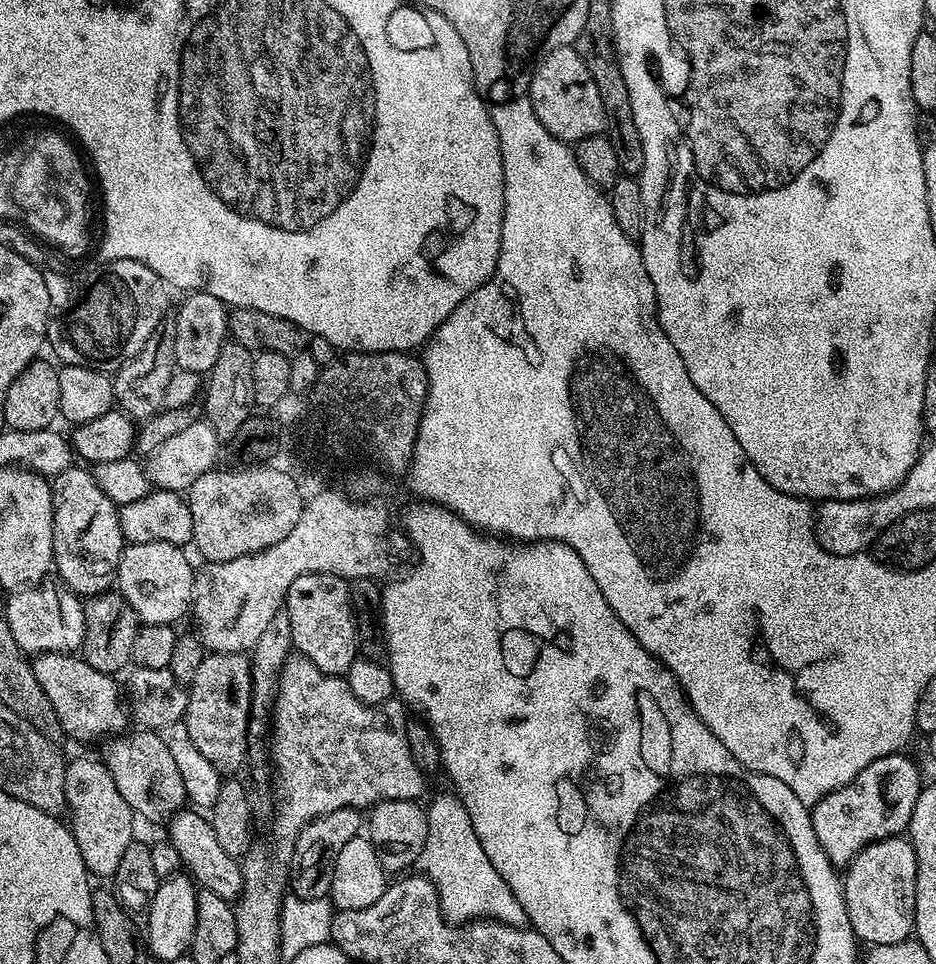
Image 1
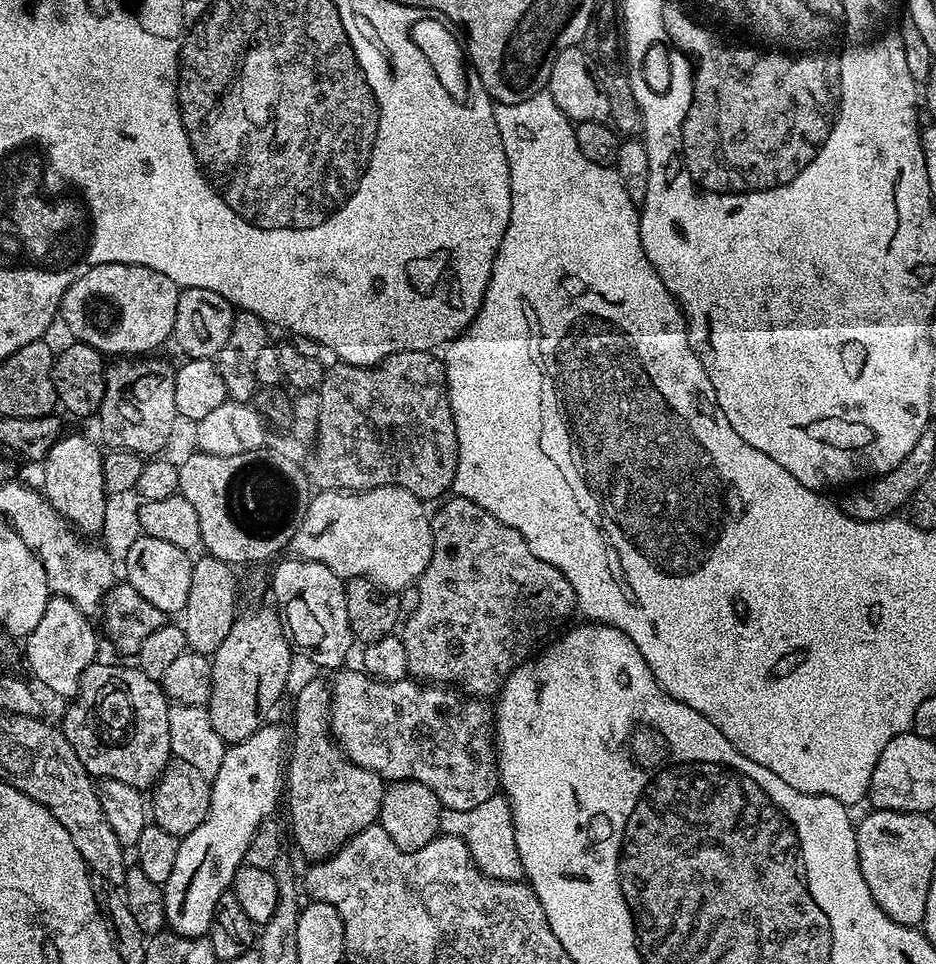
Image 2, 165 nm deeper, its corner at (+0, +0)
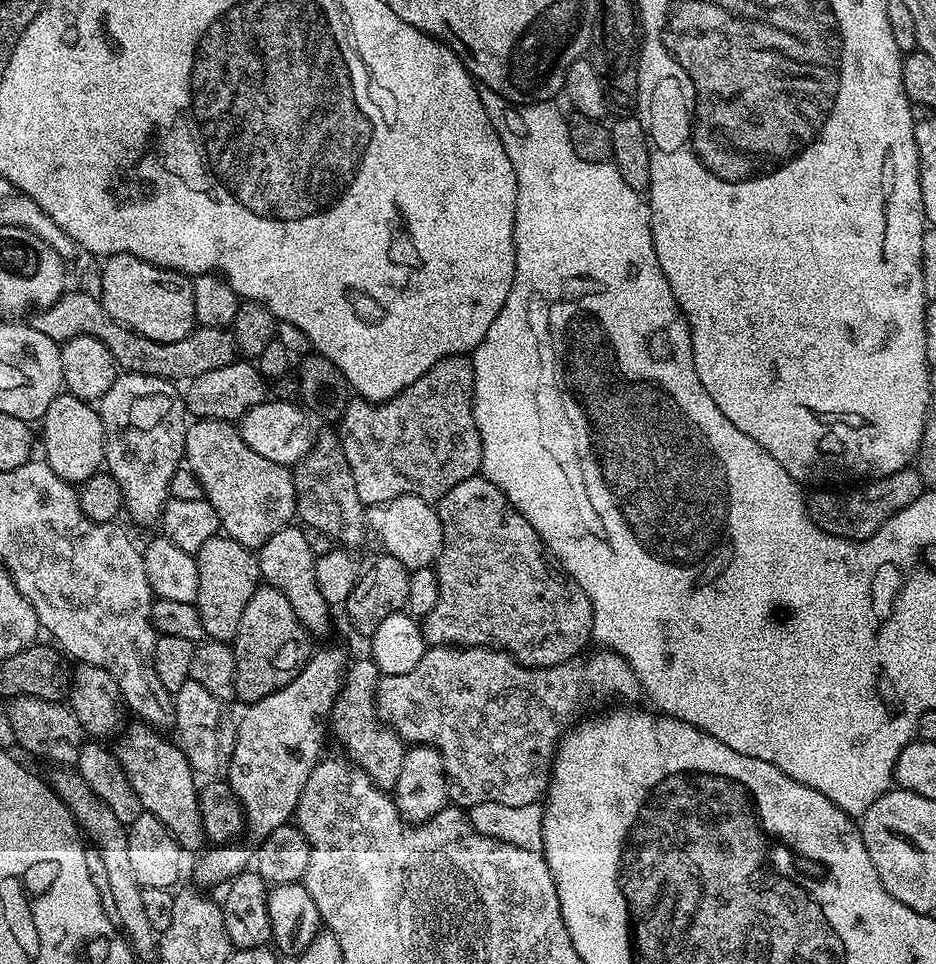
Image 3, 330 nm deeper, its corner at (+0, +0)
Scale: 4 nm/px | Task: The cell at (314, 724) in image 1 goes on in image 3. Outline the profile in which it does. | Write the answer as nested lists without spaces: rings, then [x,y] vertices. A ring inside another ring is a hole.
[[[432,646],[410,674],[380,677],[376,713],[409,745],[428,744],[442,754],[444,773],[448,775],[448,799],[453,805],[467,810],[482,802],[502,802],[502,806],[534,804],[548,791],[557,746],[564,733],[581,719],[580,711],[587,704],[604,704],[615,692],[624,702],[641,699],[640,683],[626,658],[616,652],[595,651],[549,668],[527,668],[499,648]]]

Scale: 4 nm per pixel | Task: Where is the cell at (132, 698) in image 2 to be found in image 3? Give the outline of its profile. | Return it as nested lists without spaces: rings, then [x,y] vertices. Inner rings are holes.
[[[132,723],[134,724],[128,729],[123,729],[125,732],[120,740],[120,749],[116,748],[114,752],[116,761],[124,768],[124,774],[134,788],[134,794],[138,794],[141,809],[154,814],[154,818],[158,818],[158,822],[162,822],[162,826],[170,830],[170,834],[185,853],[199,853],[205,847],[206,837],[200,813],[197,773],[193,772],[179,743],[171,739],[168,741],[164,737],[167,735],[153,728],[151,724]]]

